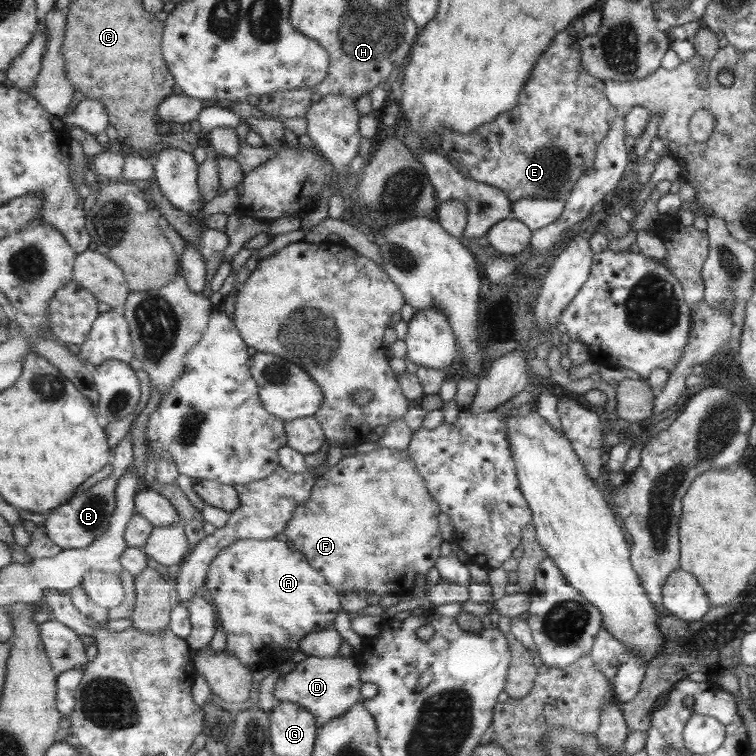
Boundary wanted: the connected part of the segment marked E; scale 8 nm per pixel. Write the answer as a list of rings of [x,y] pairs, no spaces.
[[[560,30],[536,60],[531,78],[520,90],[515,107],[502,112],[495,120],[481,124],[469,134],[442,130],[440,149],[452,161],[468,170],[471,178],[500,188],[511,202],[521,198],[558,198],[564,200],[574,188],[578,176],[593,162],[596,146],[607,134],[616,109],[605,98],[601,80],[589,76],[581,67],[577,37]]]

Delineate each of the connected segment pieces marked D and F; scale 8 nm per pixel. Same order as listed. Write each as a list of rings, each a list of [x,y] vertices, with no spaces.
[[[340,654],[333,658],[307,657],[285,675],[279,676],[273,686],[273,695],[279,702],[296,702],[316,716],[319,726],[347,714],[361,701],[363,680],[360,665],[351,657]]]
[[[386,446],[379,447],[368,453],[356,453],[355,455],[343,456],[339,462],[330,467],[325,475],[321,476],[315,483],[312,490],[311,498],[301,506],[295,509],[292,520],[289,521],[288,527],[284,530],[284,534],[288,540],[294,544],[294,548],[305,554],[307,562],[313,565],[313,568],[319,569],[324,573],[333,588],[341,594],[349,594],[351,592],[363,592],[373,596],[404,596],[411,594],[411,590],[417,584],[417,576],[425,576],[429,574],[429,570],[436,566],[437,559],[441,556],[441,530],[439,530],[439,510],[440,504],[436,501],[435,496],[429,492],[428,485],[425,482],[424,476],[421,476],[419,469],[416,467],[415,461],[412,460],[407,450],[397,450],[387,448]]]

